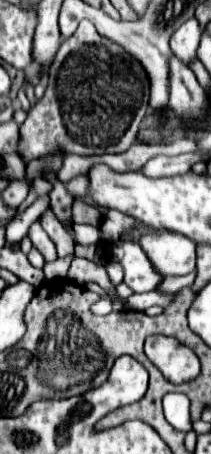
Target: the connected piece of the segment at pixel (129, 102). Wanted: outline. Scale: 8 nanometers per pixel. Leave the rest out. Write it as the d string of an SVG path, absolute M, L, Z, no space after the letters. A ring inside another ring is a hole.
M80 22L78 30L60 44L48 68L44 98L32 106L20 126L24 162L52 154L54 146L66 148L66 154L120 154L134 144L148 102L150 82L144 66L116 42L100 36L90 22Z

